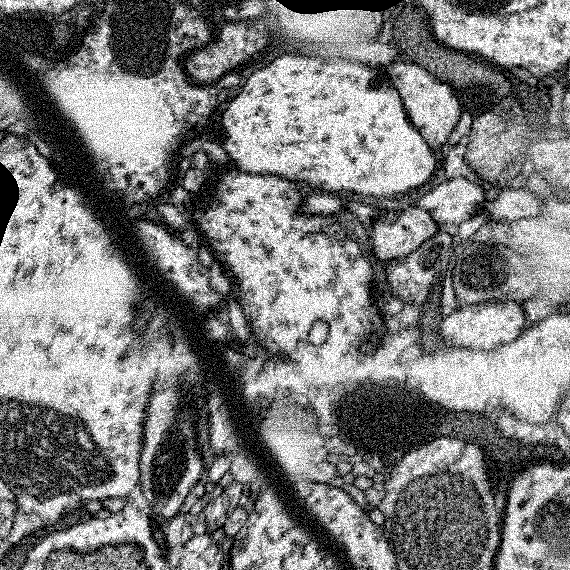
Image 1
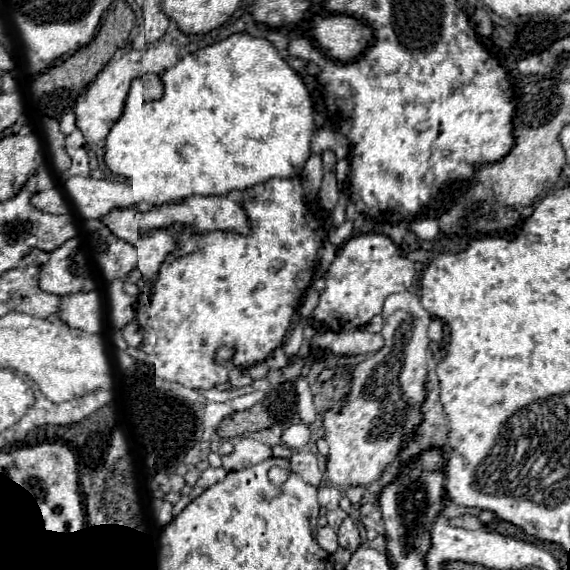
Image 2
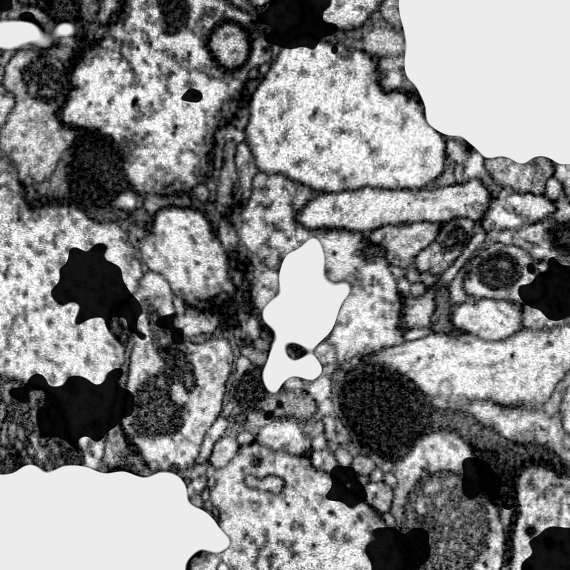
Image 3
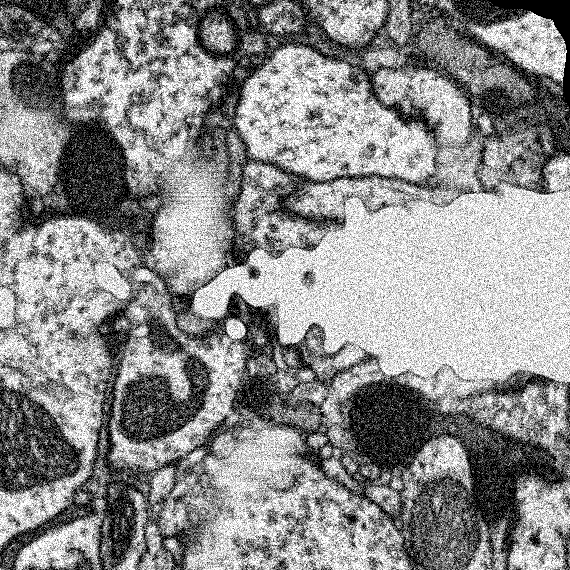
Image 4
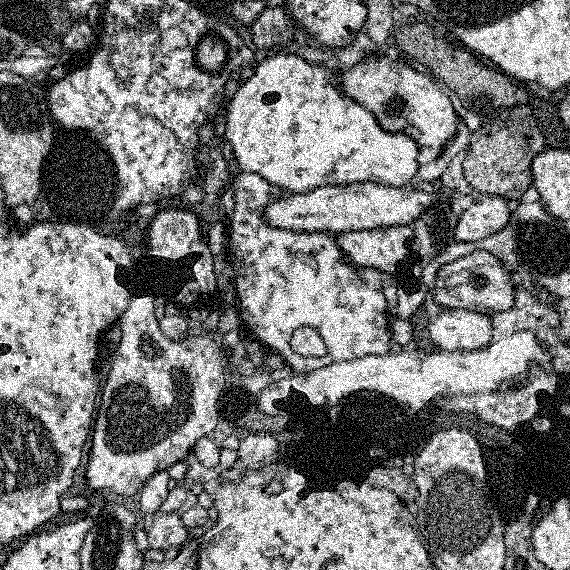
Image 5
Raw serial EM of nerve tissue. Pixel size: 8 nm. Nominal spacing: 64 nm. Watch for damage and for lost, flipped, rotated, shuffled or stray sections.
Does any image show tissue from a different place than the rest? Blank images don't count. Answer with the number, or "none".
none

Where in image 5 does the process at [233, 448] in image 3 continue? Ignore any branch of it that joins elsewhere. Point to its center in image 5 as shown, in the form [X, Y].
[209, 454]

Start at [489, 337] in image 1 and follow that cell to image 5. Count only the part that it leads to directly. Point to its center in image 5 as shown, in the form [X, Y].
[453, 330]

